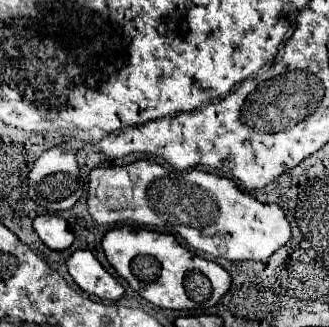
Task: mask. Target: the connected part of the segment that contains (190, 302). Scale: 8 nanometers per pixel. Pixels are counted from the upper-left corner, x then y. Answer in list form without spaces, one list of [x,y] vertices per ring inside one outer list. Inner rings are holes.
[[[119,226],[103,236],[103,252],[117,274],[125,278],[135,292],[159,308],[195,310],[201,306],[215,306],[231,286],[231,276],[225,268],[191,254],[175,242],[175,236],[171,234]]]

